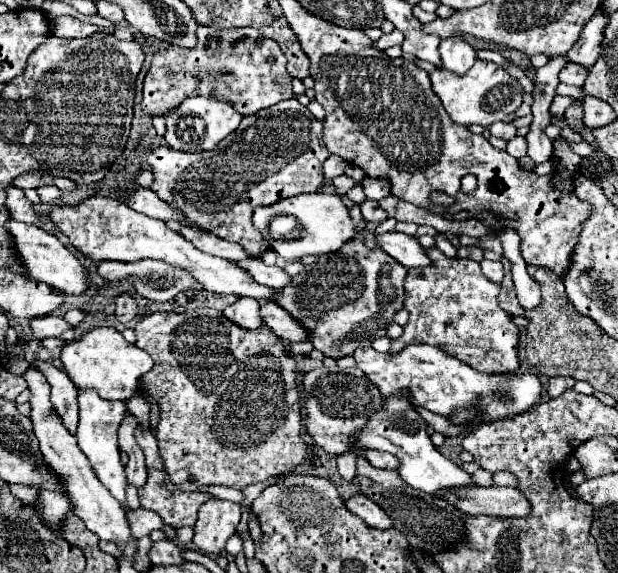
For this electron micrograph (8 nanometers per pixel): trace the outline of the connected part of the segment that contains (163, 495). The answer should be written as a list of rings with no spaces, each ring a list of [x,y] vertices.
[[[138,426],[138,428],[136,428],[136,440],[138,440],[138,444],[140,444],[140,448],[142,448],[144,456],[146,456],[146,468],[148,468],[148,480],[146,480],[146,484],[138,490],[140,504],[142,504],[144,508],[156,512],[156,514],[164,520],[164,524],[168,524],[168,526],[172,526],[172,528],[176,528],[176,530],[178,530],[178,528],[184,528],[184,526],[194,526],[194,524],[196,524],[196,516],[198,516],[198,508],[200,508],[204,502],[214,500],[216,496],[204,494],[204,492],[198,492],[198,490],[194,490],[194,492],[184,492],[184,490],[180,490],[180,488],[170,480],[170,476],[168,476],[166,470],[164,470],[164,460],[162,460],[160,452],[158,452],[158,442],[156,442],[156,438],[154,438],[148,430],[142,430],[142,428]]]

